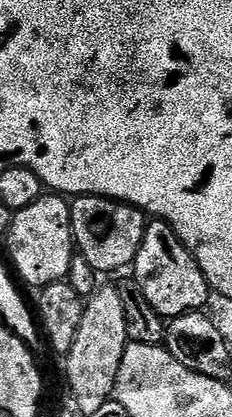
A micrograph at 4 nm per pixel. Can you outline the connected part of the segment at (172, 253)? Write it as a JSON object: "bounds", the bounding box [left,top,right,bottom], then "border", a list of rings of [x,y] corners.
{"bounds":[130,219,210,319],"border":[[[152,219],[145,224],[142,245],[130,266],[134,284],[142,291],[146,303],[154,307],[159,317],[171,319],[184,313],[203,310],[210,294],[208,281],[202,275],[191,251],[182,244],[178,235],[165,221]]]}

